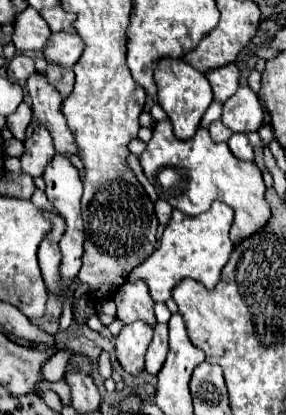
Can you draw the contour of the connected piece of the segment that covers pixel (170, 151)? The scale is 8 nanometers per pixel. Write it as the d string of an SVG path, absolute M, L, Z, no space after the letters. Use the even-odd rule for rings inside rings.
M168 119L154 125L154 135L146 145L146 151L140 157L142 169L148 181L156 187L158 197L170 203L174 209L184 215L198 215L210 209L212 201L222 201L230 209L234 209L234 225L232 225L232 243L240 243L248 235L254 235L268 223L270 207L266 201L266 185L262 181L262 173L254 161L236 159L226 143L214 143L210 139L208 129L198 129L190 141L180 141L172 133L172 125ZM164 167L176 169L180 181L176 189L164 189L158 185L158 171Z

